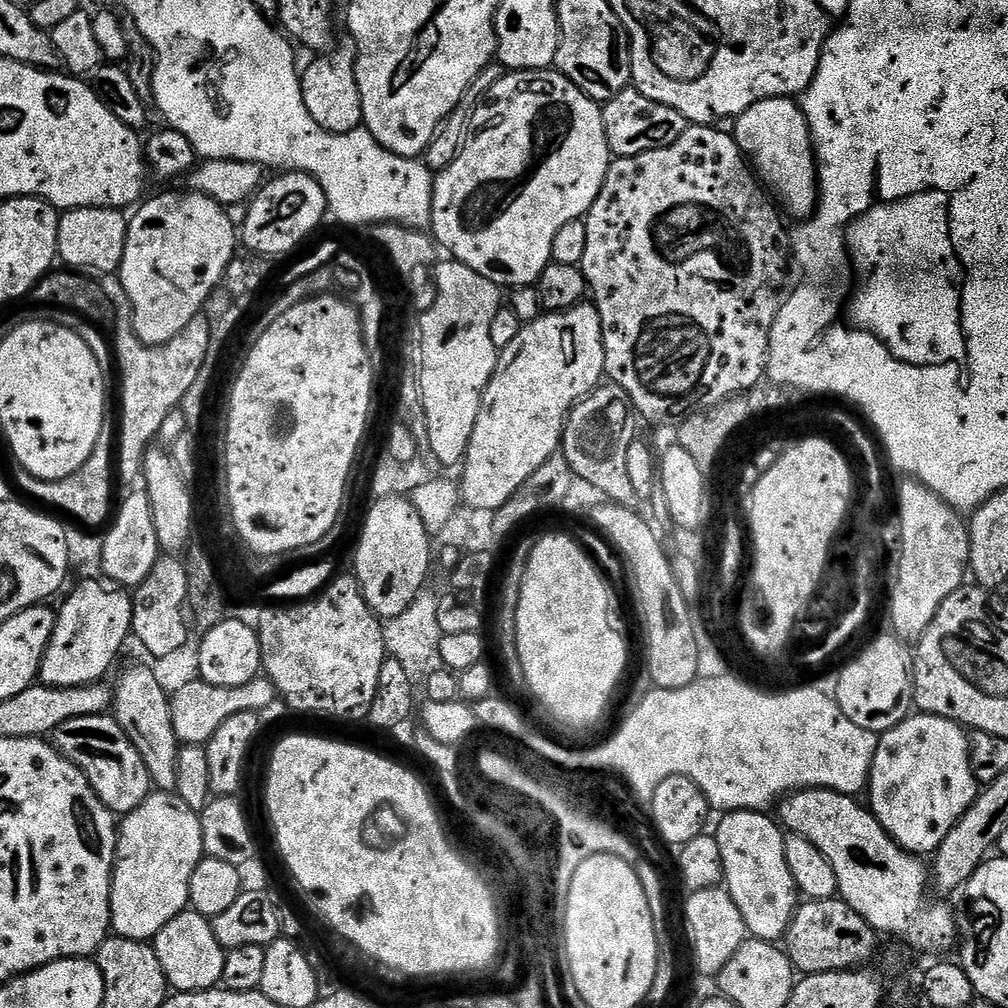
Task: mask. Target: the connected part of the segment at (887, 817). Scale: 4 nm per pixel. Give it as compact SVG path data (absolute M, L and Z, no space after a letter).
M912 714L877 739L867 803L876 821L897 844L921 858L934 854L950 830L966 814L974 799L972 765L963 759L944 764L944 728L941 716Z

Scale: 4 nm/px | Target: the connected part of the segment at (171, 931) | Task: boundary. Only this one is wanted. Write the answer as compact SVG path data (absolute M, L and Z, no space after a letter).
M191 910L179 912L179 914L154 937L154 947L158 954L158 962L162 962L162 970L168 979L169 989L176 992L206 992L210 988L217 987L222 978L222 966L224 965L225 948L214 938L212 921L209 917Z

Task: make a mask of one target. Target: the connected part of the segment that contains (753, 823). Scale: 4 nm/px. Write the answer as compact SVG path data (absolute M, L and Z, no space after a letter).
M730 812L721 815L720 825L714 829L718 842L718 850L722 850L722 866L724 867L723 887L728 889L730 898L734 898L734 906L742 913L742 922L746 922L749 937L769 942L783 941L784 935L798 907L796 883L790 874L790 866L786 866L786 850L784 849L785 833L781 825L771 815L763 812Z

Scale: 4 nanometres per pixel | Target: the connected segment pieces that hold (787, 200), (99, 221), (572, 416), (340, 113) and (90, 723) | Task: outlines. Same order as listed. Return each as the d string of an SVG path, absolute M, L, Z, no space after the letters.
M786 96L766 98L762 102L754 102L754 106L750 106L750 110L735 117L734 124L736 124L736 129L734 129L736 145L750 161L751 167L754 169L755 175L762 181L763 187L770 190L771 195L778 201L779 207L785 213L788 211L792 216L811 217L815 213L818 203L818 169L816 153L812 146L812 132L808 129L803 107L795 99Z
M73 208L65 211L58 226L56 251L59 259L65 260L68 263L65 265L72 270L87 270L92 274L115 273L126 250L128 220L124 215L123 211L115 208Z
M596 388L568 413L568 421L564 423L562 455L575 479L590 482L591 486L604 493L605 501L635 509L638 497L630 483L630 474L626 474L626 450L630 450L632 441L638 436L632 425L632 416L634 409L621 388Z
M351 47L338 48L327 54L317 55L313 59L316 61L305 72L303 69L299 73L300 89L302 102L306 102L306 110L310 110L310 118L314 118L314 122L318 122L322 130L334 134L346 134L363 125L364 115L362 98L358 94L355 51Z
M111 714L70 718L70 722L62 722L62 726L53 730L50 734L50 743L74 766L78 766L78 770L82 770L82 774L86 774L94 794L98 794L100 801L117 817L123 818L138 806L142 806L142 802L154 791L150 782L150 774L146 774L146 762L142 762L142 754L138 754L138 750L134 750L134 742L130 742L130 738L126 738L122 726L118 726L116 717Z

